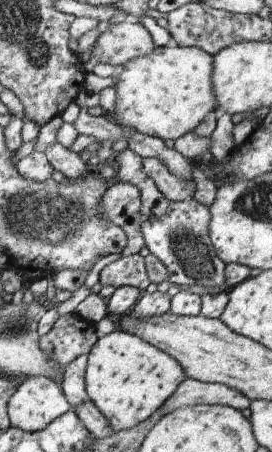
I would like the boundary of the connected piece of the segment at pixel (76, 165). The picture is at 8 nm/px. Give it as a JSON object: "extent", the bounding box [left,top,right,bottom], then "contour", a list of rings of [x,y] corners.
{"extent":[45,143,94,181],"contour":[[[59,143],[50,145],[45,154],[53,169],[60,170],[67,181],[81,180],[88,173],[91,173],[94,168],[89,163],[84,163],[85,157],[80,157],[79,154],[66,149]]]}

